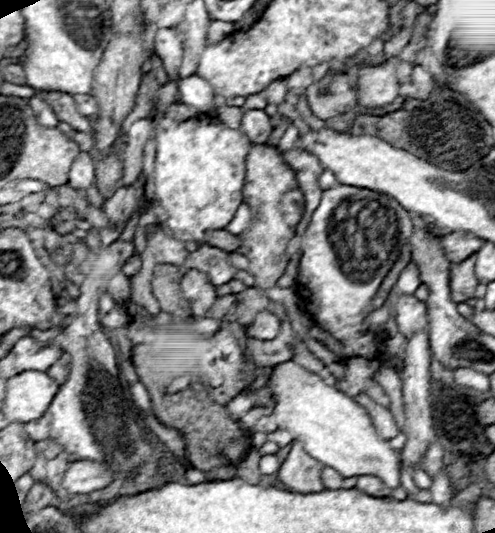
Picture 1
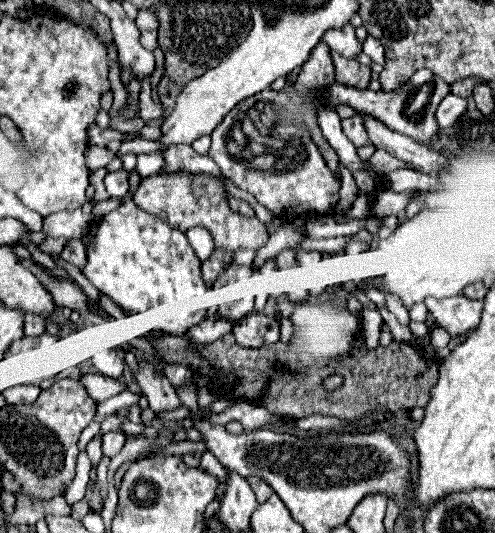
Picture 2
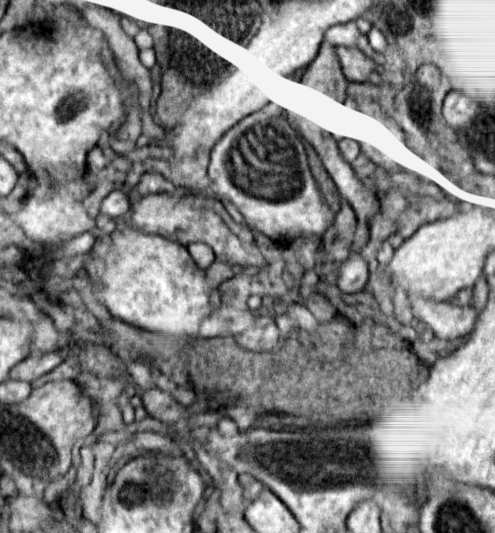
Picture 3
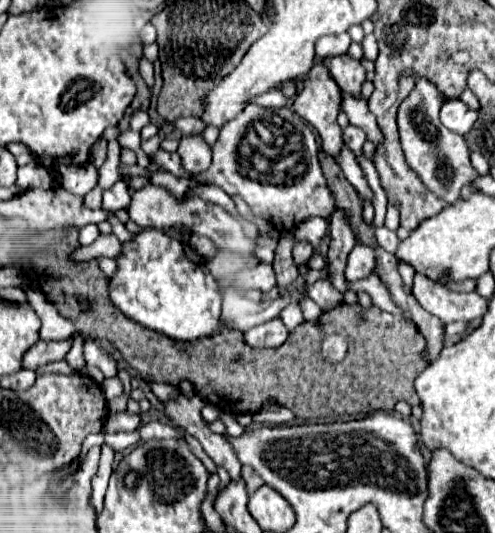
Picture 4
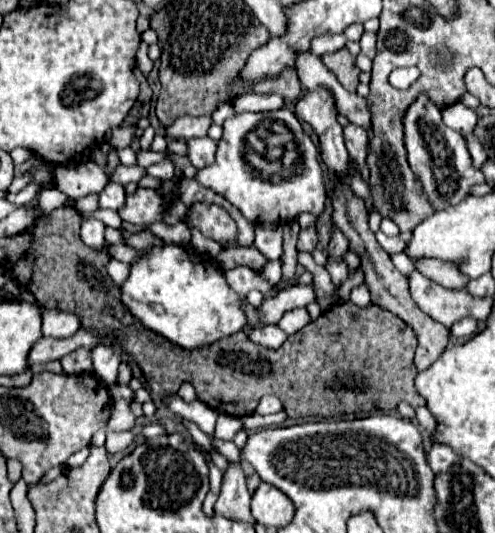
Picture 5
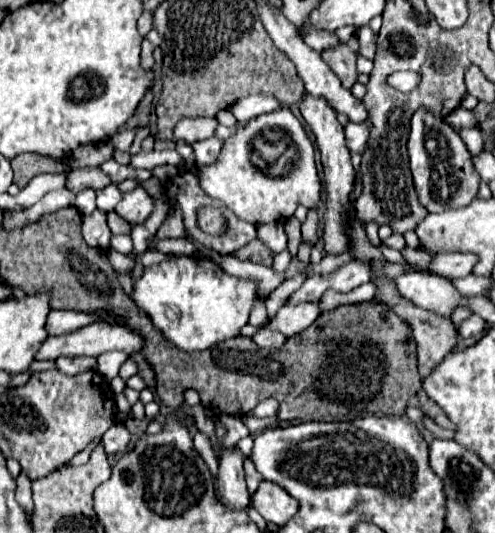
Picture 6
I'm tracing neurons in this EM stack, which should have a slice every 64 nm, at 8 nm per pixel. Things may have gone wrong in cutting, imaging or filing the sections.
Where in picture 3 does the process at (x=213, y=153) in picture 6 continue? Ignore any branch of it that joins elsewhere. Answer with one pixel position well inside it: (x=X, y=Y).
(x=185, y=173)

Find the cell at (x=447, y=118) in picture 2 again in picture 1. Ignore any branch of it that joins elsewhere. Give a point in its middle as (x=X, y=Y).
(x=471, y=379)

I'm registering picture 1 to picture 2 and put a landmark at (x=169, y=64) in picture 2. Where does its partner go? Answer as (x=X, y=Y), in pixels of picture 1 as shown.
(x=392, y=116)

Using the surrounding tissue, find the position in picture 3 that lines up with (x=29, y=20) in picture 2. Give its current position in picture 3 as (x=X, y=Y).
(x=25, y=41)

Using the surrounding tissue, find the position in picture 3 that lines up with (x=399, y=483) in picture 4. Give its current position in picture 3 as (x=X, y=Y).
(x=397, y=487)

